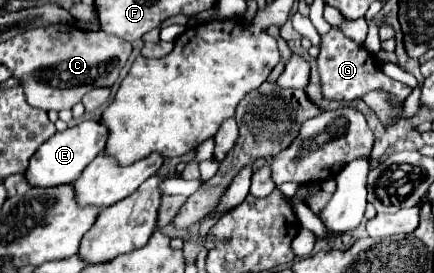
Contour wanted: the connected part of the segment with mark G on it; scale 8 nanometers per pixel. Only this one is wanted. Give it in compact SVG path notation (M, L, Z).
M331 27L329 33L321 35L321 45L319 47L321 47L321 55L319 55L317 63L319 63L319 75L321 75L321 85L323 85L325 97L355 101L355 99L363 97L369 91L381 89L381 91L389 93L389 105L397 107L409 95L409 87L389 79L381 71L381 67L375 61L375 57L363 45L357 45L355 41L345 37L337 27Z

